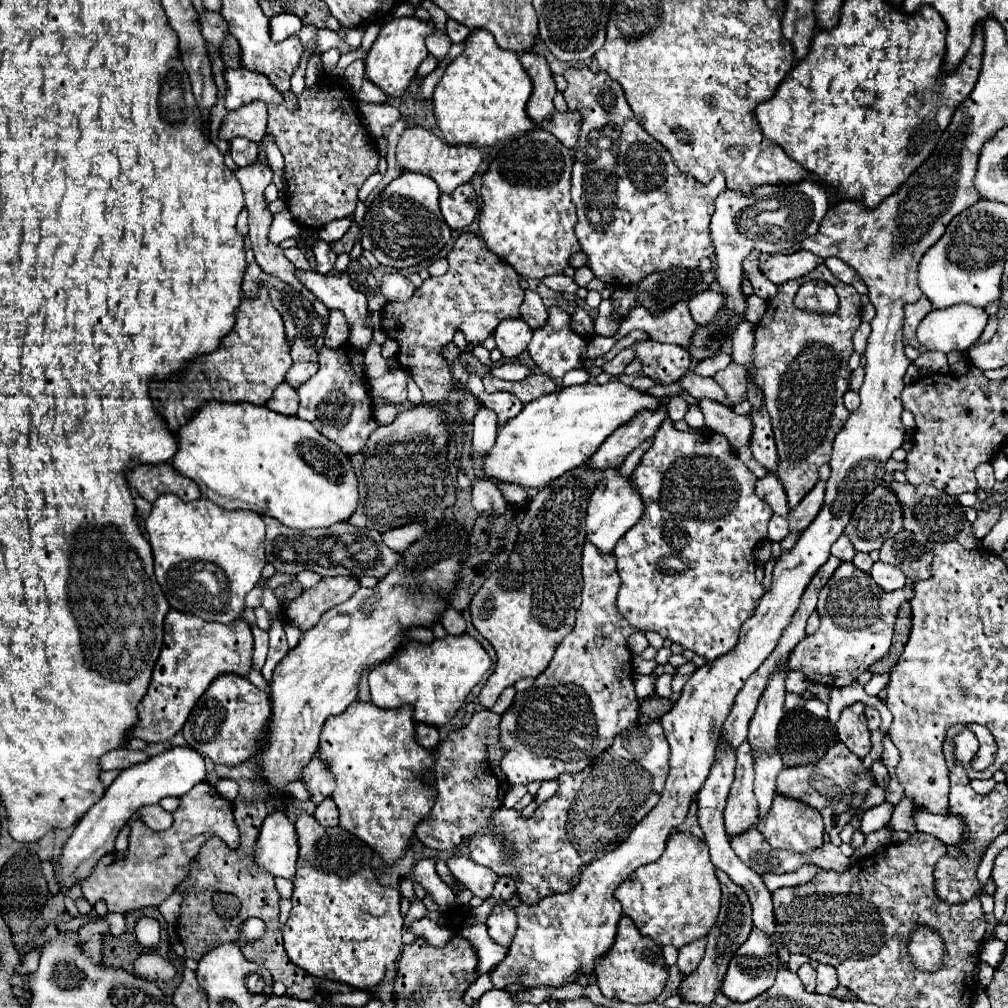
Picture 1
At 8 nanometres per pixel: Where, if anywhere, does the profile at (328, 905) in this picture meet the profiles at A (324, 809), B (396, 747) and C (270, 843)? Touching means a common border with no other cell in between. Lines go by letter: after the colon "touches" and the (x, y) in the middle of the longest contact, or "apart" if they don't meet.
A: touches (323, 825)
B: touches (357, 837)
C: touches (298, 847)

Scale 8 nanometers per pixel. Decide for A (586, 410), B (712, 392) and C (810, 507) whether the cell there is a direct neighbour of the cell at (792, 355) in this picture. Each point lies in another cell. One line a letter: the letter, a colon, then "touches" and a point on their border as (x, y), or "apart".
A: apart
B: apart
C: touches (806, 495)

